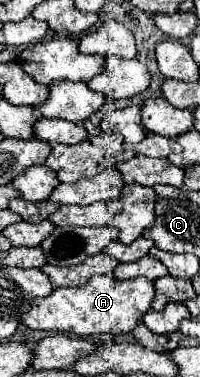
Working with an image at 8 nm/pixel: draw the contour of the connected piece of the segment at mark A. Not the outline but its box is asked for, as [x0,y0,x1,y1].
[22,273,154,337]

